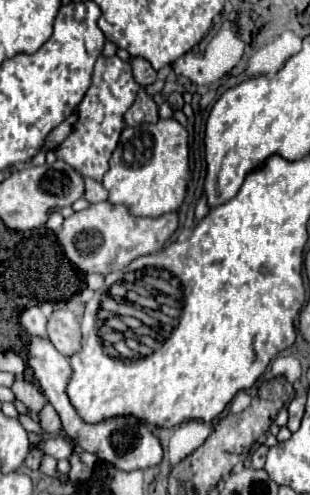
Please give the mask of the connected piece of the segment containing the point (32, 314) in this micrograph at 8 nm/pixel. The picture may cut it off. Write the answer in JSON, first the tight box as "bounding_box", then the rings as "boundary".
{"bounding_box":[20,307,48,337],"boundary":[[[30,307],[26,311],[20,313],[20,323],[22,327],[26,329],[28,335],[32,337],[46,337],[46,323],[48,323],[48,317],[40,311],[40,307]]]}

